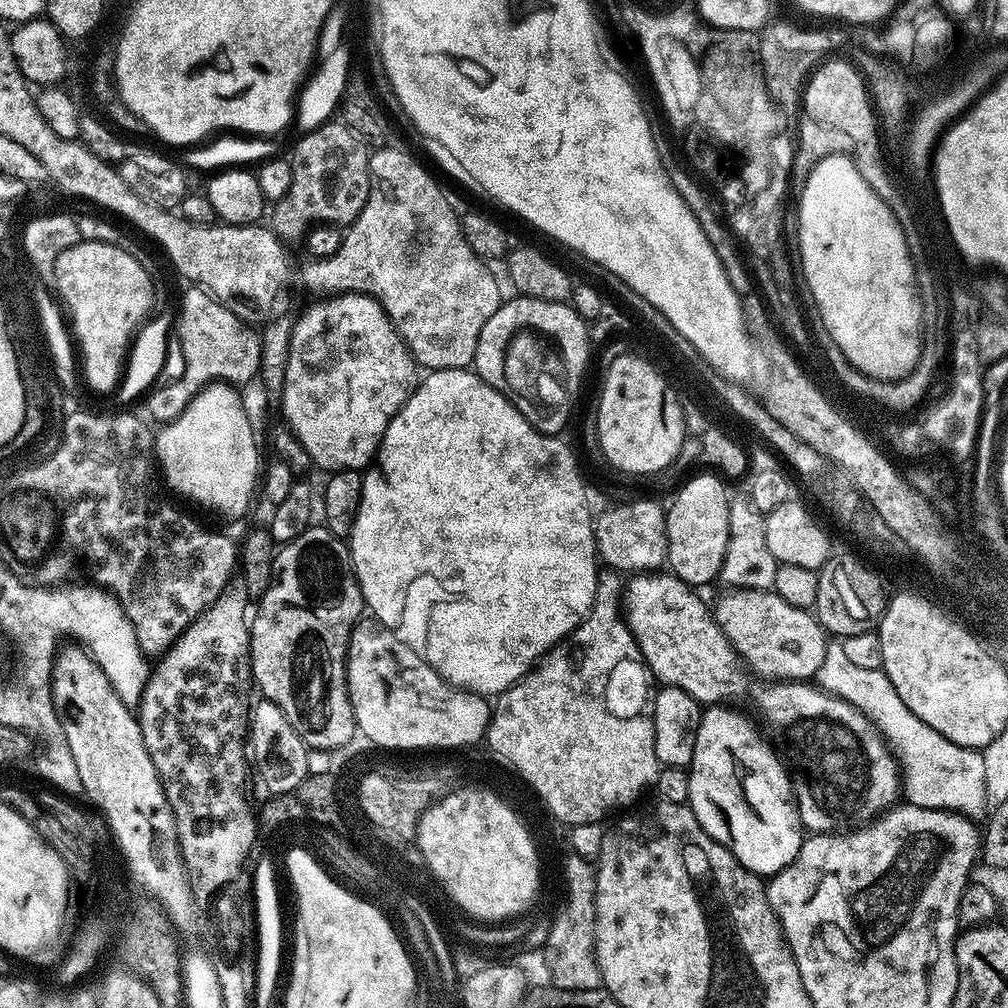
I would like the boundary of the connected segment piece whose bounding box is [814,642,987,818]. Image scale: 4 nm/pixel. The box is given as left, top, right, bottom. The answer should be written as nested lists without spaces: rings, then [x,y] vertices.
[[[832,643],[825,647],[822,666],[818,666],[814,677],[815,683],[831,696],[857,708],[884,737],[884,743],[898,765],[907,803],[959,812],[969,818],[976,818],[980,811],[985,811],[987,796],[983,751],[958,746],[950,742],[950,738],[938,734],[938,730],[926,726],[926,722],[914,715],[902,698],[898,698],[898,690],[894,690],[886,673],[853,666],[846,659],[840,643]]]

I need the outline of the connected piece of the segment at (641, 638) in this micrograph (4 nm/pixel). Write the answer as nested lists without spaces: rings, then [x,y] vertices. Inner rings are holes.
[[[649,570],[633,575],[629,580],[632,581],[629,584],[627,581],[622,592],[622,615],[653,677],[661,685],[686,690],[686,694],[704,706],[731,701],[728,699],[735,694],[740,684],[742,664],[726,634],[716,624],[713,609],[709,605],[707,608],[703,598],[696,593],[699,591],[664,570]]]

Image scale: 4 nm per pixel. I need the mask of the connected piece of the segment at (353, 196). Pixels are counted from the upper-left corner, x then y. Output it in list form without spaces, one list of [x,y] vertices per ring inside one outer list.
[[[327,122],[320,127],[305,131],[297,142],[296,149],[290,153],[292,161],[292,181],[290,190],[281,200],[275,201],[272,212],[271,231],[275,232],[281,241],[303,241],[309,231],[317,226],[332,226],[341,224],[347,226],[358,218],[362,206],[368,204],[368,192],[372,188],[372,178],[368,174],[369,149],[364,140],[356,135],[343,122]]]

